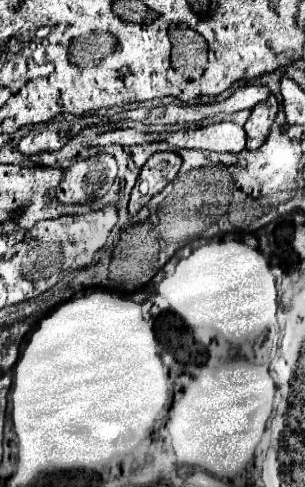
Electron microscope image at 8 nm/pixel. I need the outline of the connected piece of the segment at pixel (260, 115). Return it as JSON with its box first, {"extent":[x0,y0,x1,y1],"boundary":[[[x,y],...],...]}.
{"extent":[244,95,278,149],"boundary":[[[270,95],[266,101],[252,107],[252,113],[244,125],[248,135],[248,149],[258,149],[264,143],[264,139],[268,137],[270,125],[276,117],[276,111],[278,111],[278,103],[274,95]]]}

